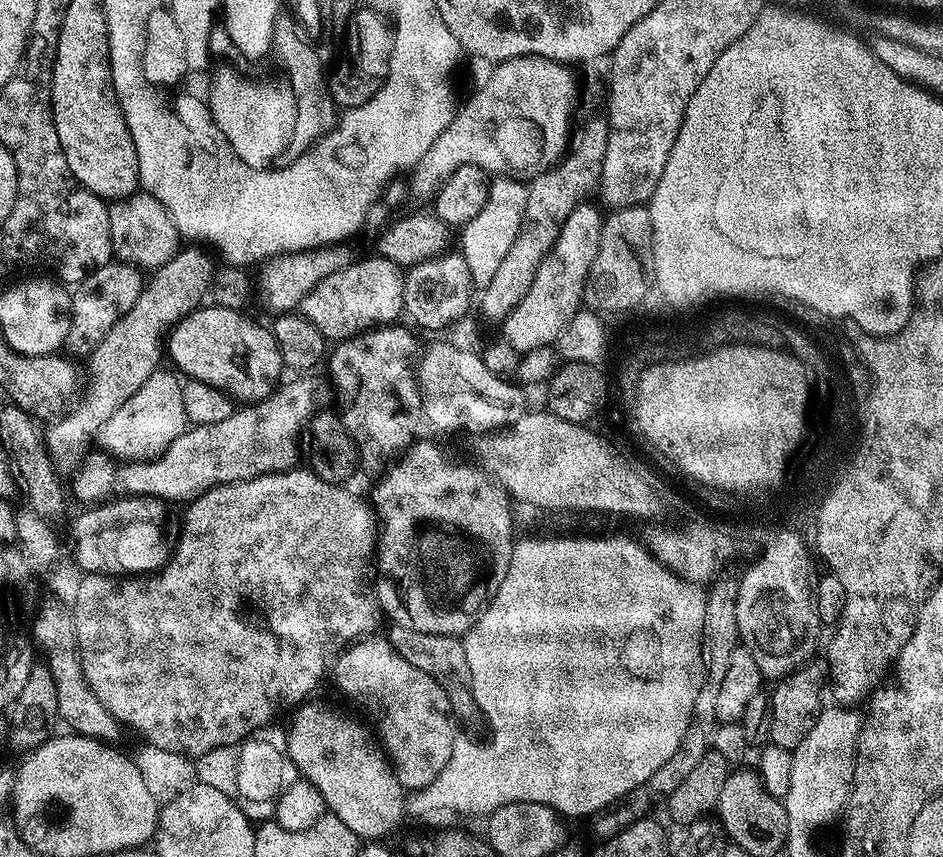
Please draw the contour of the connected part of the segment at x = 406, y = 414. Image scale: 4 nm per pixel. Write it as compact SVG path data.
M377 326L365 330L359 336L352 336L349 340L341 340L336 348L327 353L328 376L332 384L340 388L340 421L346 426L350 438L356 447L358 464L361 469L380 474L385 471L413 443L416 432L416 419L422 416L422 397L420 385L414 371L414 364L408 359L415 357L416 340L400 326Z

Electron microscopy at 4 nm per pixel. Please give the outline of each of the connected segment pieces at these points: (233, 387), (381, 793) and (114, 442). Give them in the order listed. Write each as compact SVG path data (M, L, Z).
M197 307L196 311L183 316L171 325L166 336L166 356L173 360L185 373L185 377L201 380L210 386L220 388L228 393L236 402L255 402L265 400L267 396L277 387L281 379L282 361L280 351L272 337L271 327L259 324L248 316L243 316L243 311L235 308L213 308Z
M316 698L301 703L295 712L292 729L286 735L286 747L297 773L316 787L318 794L322 794L325 809L346 822L346 826L350 826L356 836L388 838L384 836L390 835L406 817L406 789L398 782L396 771L384 755L383 747L374 739L373 733L369 729L368 733L366 729L359 728L346 713L328 704L319 704Z
M157 370L150 378L146 378L144 385L133 396L126 398L126 402L122 402L122 406L118 406L100 427L99 447L117 461L152 460L155 456L161 456L170 442L174 442L174 438L178 438L190 427L182 406L181 381L164 371Z

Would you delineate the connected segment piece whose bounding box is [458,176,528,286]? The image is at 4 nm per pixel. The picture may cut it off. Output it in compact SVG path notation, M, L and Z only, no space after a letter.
M496 176L488 185L488 197L482 210L478 210L478 214L459 229L458 251L466 258L466 266L470 266L473 285L483 286L494 278L502 258L506 258L510 246L514 246L514 238L520 233L527 201L528 186L523 179Z

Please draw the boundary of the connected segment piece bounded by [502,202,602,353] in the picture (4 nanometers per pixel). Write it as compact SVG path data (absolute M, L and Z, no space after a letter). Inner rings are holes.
M580 203L572 211L570 218L566 218L554 246L538 266L534 282L530 282L530 290L526 290L526 298L522 298L522 302L518 302L518 306L514 306L511 314L502 321L502 338L518 353L555 345L561 330L581 311L584 283L588 277L588 267L598 248L602 223L601 209L595 203L588 203Z

